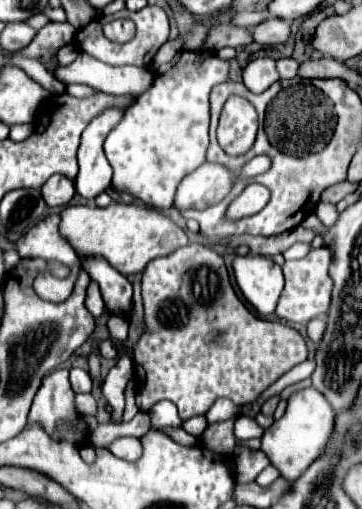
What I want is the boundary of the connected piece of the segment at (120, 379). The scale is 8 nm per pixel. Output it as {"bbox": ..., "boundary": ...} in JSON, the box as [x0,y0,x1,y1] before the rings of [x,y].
{"bbox":[102,353,134,423],"boundary":[[[126,353],[118,359],[118,363],[110,369],[102,383],[102,395],[110,403],[112,411],[112,423],[120,423],[122,411],[126,405],[126,385],[132,379],[134,373],[134,363]]]}

